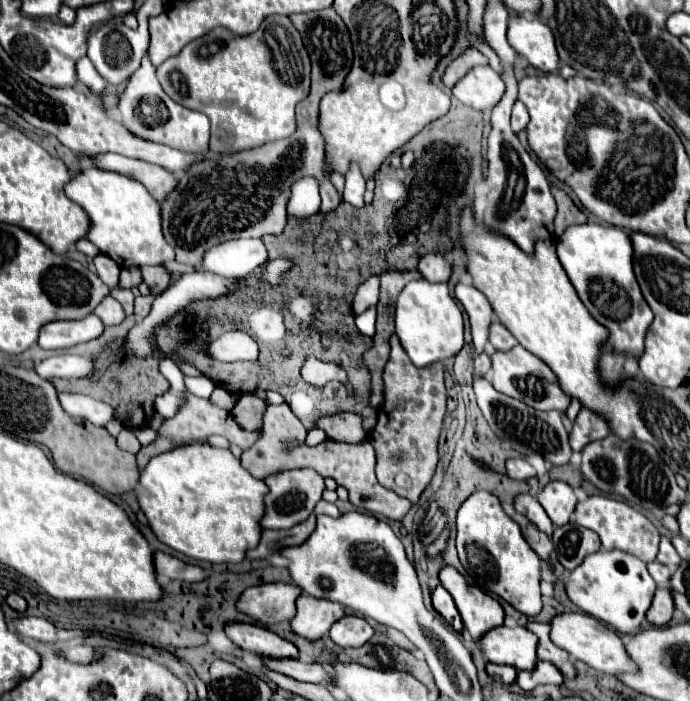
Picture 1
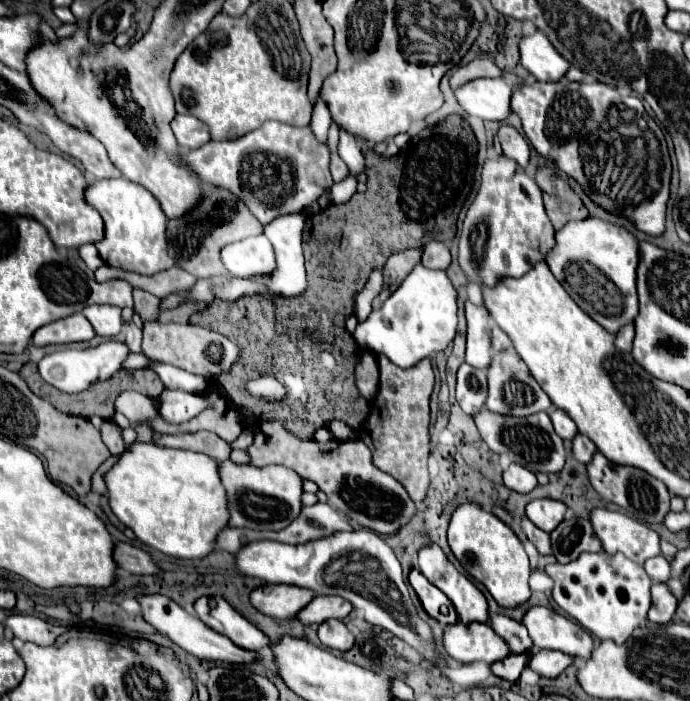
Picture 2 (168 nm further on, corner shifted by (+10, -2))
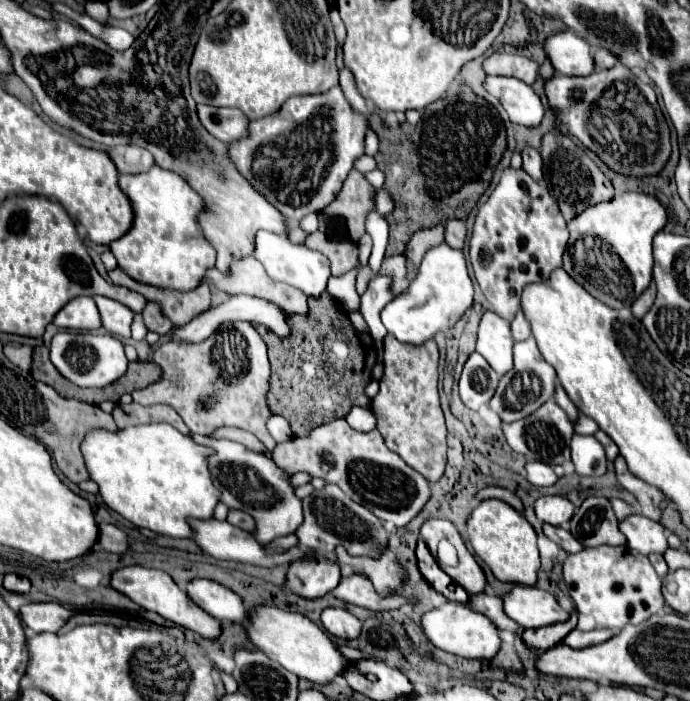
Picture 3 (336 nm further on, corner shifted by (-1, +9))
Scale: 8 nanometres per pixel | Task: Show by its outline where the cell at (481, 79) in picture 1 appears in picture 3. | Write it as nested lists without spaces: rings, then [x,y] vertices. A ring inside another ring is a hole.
[[[494,77],[486,79],[486,91],[490,91],[510,115],[510,121],[522,127],[538,127],[544,117],[542,99],[536,91],[520,79],[514,77]]]

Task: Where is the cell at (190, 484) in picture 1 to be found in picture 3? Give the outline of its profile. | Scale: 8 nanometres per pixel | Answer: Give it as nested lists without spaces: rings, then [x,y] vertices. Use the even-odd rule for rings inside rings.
[[[148,423],[118,431],[92,429],[80,447],[90,479],[98,485],[104,503],[136,527],[192,539],[186,519],[210,519],[220,501],[220,491],[212,485],[206,465],[212,449],[196,445],[192,437],[182,435],[168,423]]]

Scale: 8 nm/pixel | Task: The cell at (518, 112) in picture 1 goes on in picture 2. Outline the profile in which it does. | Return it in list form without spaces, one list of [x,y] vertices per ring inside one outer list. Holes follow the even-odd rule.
[[[505,122],[499,126],[499,140],[501,140],[503,154],[517,160],[517,164],[521,164],[525,168],[527,162],[529,162],[529,144],[527,144],[527,140],[513,126],[509,126]]]

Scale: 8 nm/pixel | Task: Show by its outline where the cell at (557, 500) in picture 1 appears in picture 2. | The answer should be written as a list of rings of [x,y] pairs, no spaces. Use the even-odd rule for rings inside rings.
[[[543,498],[543,500],[531,500],[525,508],[527,518],[541,530],[545,532],[553,532],[557,528],[557,524],[563,520],[567,506],[559,500],[551,500],[551,498]]]

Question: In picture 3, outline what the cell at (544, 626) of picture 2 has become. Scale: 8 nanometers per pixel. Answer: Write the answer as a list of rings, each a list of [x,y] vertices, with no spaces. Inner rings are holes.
[[[516,585],[502,595],[504,613],[524,629],[536,629],[568,619],[568,611],[558,601],[538,587]]]

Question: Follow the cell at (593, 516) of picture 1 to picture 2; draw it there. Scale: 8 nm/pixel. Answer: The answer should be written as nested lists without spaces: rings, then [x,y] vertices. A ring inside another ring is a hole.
[[[595,508],[591,510],[589,520],[607,554],[623,552],[637,564],[643,564],[647,558],[659,554],[659,534],[621,512]]]

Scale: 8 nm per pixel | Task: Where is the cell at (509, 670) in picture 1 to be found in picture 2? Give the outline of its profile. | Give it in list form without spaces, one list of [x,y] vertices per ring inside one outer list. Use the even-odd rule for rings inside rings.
[[[511,654],[505,660],[499,660],[499,662],[491,664],[491,672],[495,676],[503,678],[503,680],[515,682],[521,676],[521,672],[523,672],[523,668],[527,664],[527,658],[529,658],[529,654]]]

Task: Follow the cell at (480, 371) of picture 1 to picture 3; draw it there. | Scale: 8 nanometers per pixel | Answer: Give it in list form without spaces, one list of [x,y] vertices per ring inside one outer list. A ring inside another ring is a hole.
[[[472,353],[458,381],[458,393],[462,403],[468,409],[478,409],[480,405],[486,405],[498,387],[498,379],[500,377],[488,365],[488,361],[480,353]]]

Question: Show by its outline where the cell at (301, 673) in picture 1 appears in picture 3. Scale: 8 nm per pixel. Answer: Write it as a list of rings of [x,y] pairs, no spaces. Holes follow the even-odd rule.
[[[140,565],[122,567],[122,569],[118,569],[118,571],[112,573],[110,585],[112,585],[116,591],[120,591],[122,595],[126,595],[128,599],[132,599],[134,603],[138,603],[140,607],[162,615],[164,619],[172,621],[172,623],[178,625],[178,627],[192,629],[192,631],[196,631],[196,633],[200,633],[202,637],[208,637],[208,639],[214,639],[214,637],[220,635],[220,621],[216,621],[214,617],[210,617],[210,615],[208,615],[204,609],[200,609],[196,603],[188,601],[186,591],[182,591],[182,589],[174,583],[174,579],[172,579],[168,573],[164,573],[164,571],[146,569],[146,567],[140,567]]]

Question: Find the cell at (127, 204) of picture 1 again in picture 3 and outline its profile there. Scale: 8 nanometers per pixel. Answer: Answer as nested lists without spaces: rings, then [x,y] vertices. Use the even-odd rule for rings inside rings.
[[[152,167],[146,173],[122,175],[122,191],[134,205],[132,229],[110,243],[118,267],[132,279],[170,291],[192,291],[206,279],[206,271],[216,265],[216,249],[204,237],[198,213],[206,211],[204,199],[174,171]]]

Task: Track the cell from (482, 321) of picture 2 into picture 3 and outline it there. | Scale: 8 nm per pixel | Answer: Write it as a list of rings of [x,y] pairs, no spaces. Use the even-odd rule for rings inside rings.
[[[484,313],[480,321],[476,351],[500,377],[512,369],[512,347],[514,339],[510,335],[510,323],[496,313]]]

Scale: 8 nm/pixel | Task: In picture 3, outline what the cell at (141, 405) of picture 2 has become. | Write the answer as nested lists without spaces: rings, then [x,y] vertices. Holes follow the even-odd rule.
[[[230,323],[220,327],[206,341],[196,345],[168,341],[156,349],[152,359],[162,367],[162,377],[146,389],[132,391],[136,403],[164,403],[174,407],[192,433],[210,435],[220,427],[238,427],[254,433],[268,451],[276,447],[276,441],[266,429],[266,421],[272,417],[266,403],[270,389],[270,361],[264,339],[250,323]],[[220,373],[236,373],[236,377],[220,377]]]

